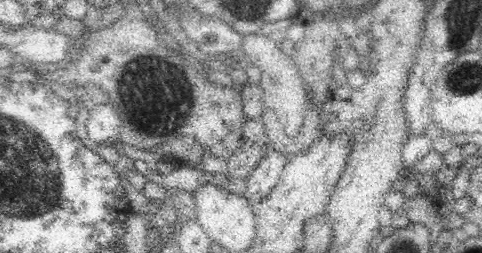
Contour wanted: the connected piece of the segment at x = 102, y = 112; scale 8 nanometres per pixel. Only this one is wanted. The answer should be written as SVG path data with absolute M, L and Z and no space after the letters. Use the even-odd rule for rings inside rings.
M110 104L96 106L89 114L90 118L86 122L86 130L88 131L88 137L95 144L104 143L119 135L122 121Z

